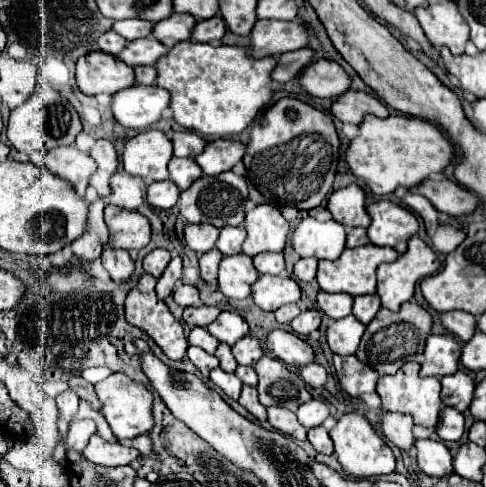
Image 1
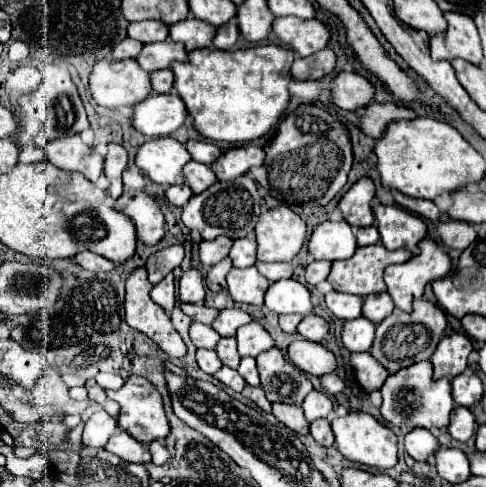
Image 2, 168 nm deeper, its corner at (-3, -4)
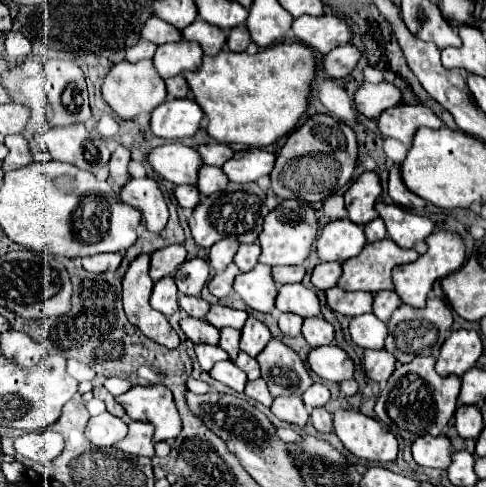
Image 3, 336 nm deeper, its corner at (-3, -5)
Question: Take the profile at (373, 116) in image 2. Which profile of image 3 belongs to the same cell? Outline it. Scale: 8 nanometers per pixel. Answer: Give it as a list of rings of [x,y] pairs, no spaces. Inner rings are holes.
[[[395,105],[379,115],[377,125],[383,137],[393,137],[401,141],[405,147],[409,147],[419,127],[439,129],[443,123],[425,105]]]

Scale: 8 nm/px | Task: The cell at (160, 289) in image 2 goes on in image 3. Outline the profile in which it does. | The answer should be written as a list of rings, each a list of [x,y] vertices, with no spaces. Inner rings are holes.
[[[165,277],[155,283],[151,293],[151,307],[161,311],[165,317],[171,317],[179,305],[177,305],[177,287],[173,277]]]

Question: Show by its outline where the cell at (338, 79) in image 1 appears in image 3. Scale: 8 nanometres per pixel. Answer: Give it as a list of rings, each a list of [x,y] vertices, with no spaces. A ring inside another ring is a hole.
[[[363,81],[359,85],[359,89],[355,91],[355,109],[359,113],[363,113],[365,117],[377,117],[381,115],[381,111],[395,107],[401,103],[401,93],[395,85],[391,83],[369,83]]]

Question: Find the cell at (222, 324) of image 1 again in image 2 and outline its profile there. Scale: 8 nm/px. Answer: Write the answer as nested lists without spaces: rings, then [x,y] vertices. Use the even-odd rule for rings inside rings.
[[[225,308],[219,312],[219,316],[213,320],[213,328],[221,334],[221,336],[235,336],[237,328],[243,324],[249,324],[251,316],[243,310],[237,308]]]

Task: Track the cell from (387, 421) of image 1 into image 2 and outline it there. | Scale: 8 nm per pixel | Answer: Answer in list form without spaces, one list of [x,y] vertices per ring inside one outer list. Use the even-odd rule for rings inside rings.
[[[415,428],[405,436],[405,450],[413,460],[427,462],[439,450],[439,442],[429,430]]]

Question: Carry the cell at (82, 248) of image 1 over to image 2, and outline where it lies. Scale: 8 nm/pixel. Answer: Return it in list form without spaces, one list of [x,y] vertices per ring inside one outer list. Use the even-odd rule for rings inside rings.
[[[81,252],[81,254],[77,254],[77,256],[75,256],[75,262],[77,262],[79,266],[83,266],[85,270],[91,270],[91,272],[113,270],[113,268],[115,268],[113,262],[109,262],[109,260],[103,258],[103,256],[97,256],[97,254],[93,254],[93,252]]]

